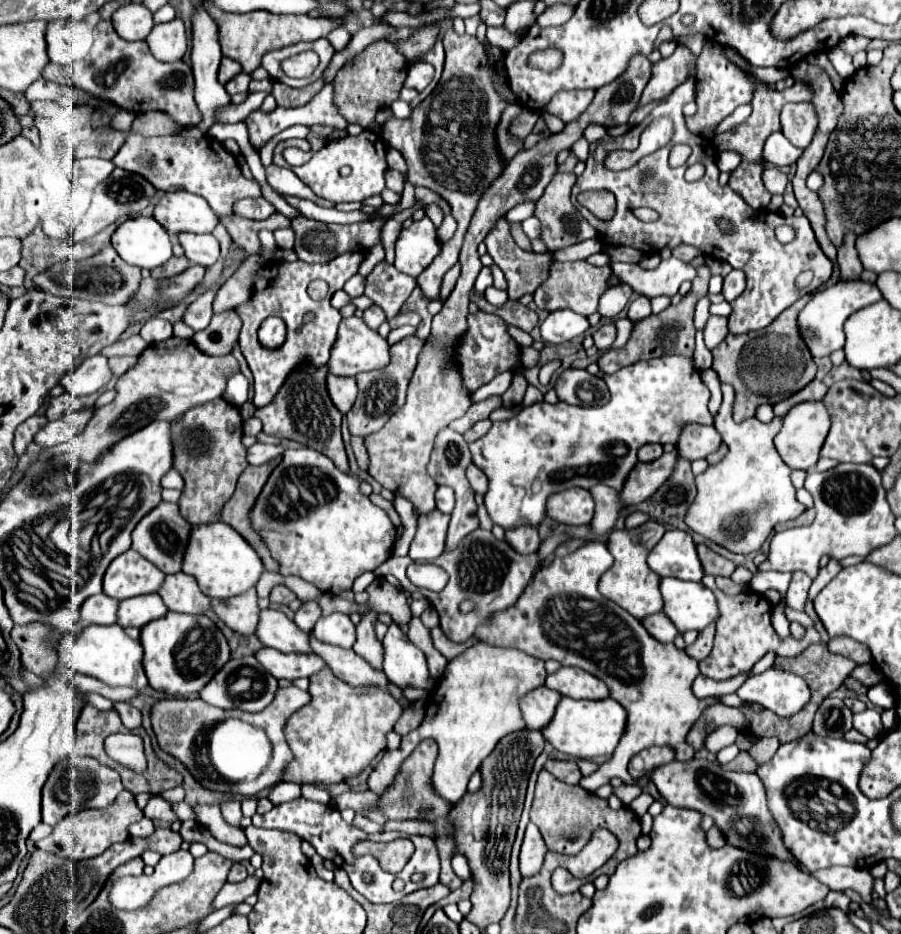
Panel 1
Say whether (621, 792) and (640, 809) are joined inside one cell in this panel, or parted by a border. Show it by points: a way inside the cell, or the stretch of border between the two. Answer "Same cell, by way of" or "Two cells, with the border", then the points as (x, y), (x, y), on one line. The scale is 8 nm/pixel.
Two cells, with the border (629, 806), (634, 799), (641, 795), (642, 791)

